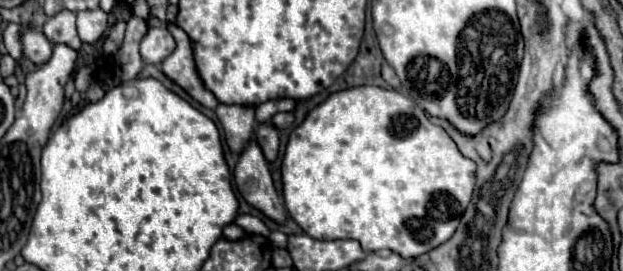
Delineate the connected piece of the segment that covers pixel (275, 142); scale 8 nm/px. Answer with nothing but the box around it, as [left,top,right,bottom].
[255,123,279,163]

